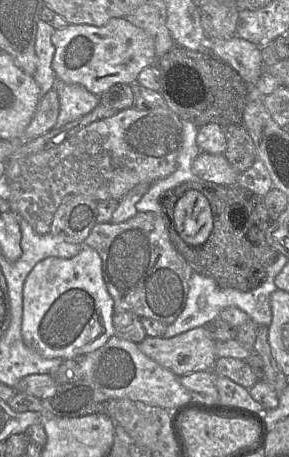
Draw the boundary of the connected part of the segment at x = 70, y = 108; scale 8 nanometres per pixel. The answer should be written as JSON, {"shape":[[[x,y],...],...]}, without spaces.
{"shape":[[[56,78],[53,89],[59,99],[59,114],[55,127],[62,127],[81,118],[99,104],[98,96],[78,84],[67,84]]]}

